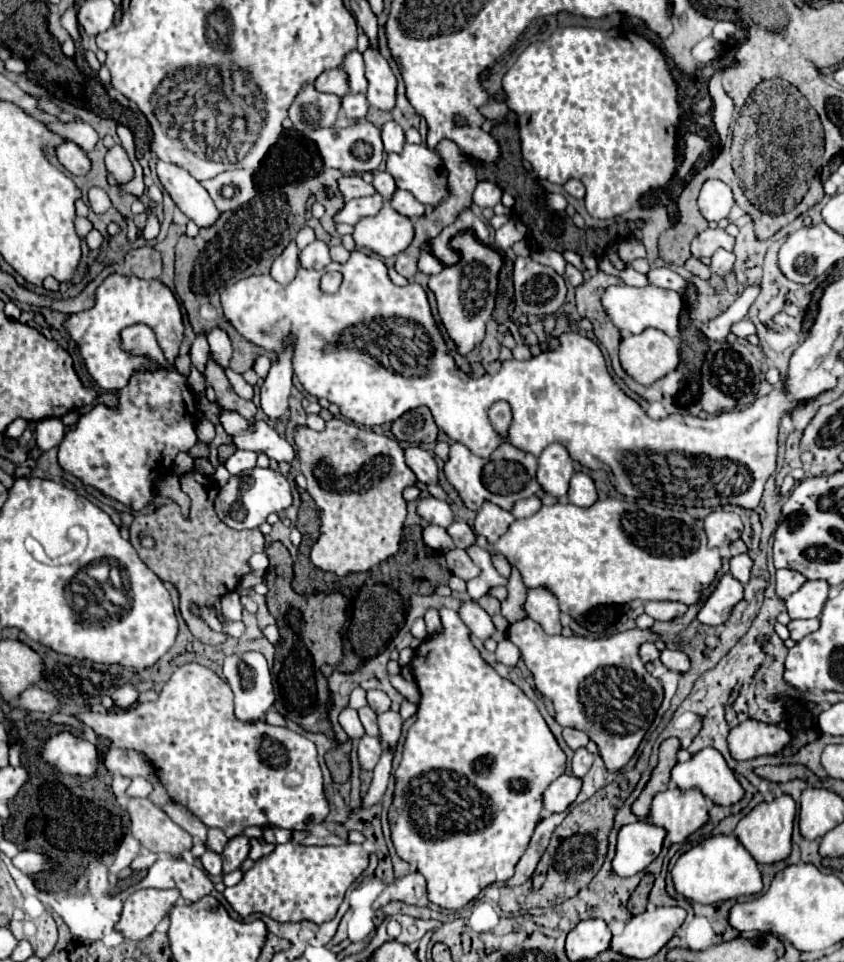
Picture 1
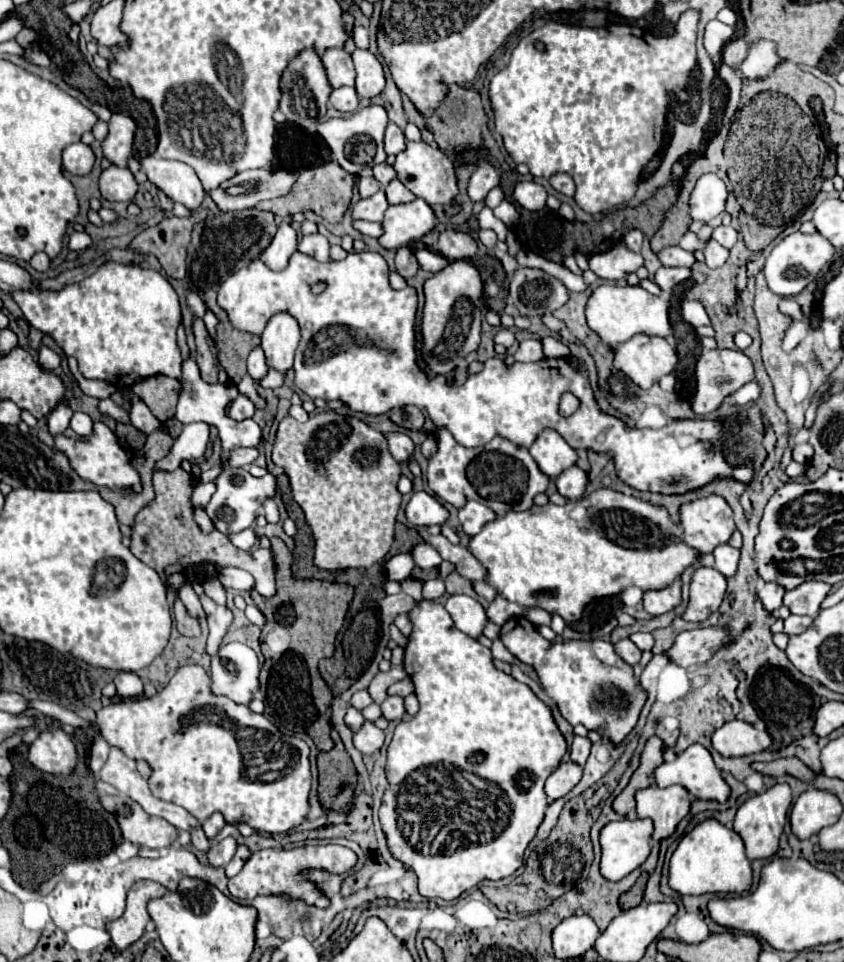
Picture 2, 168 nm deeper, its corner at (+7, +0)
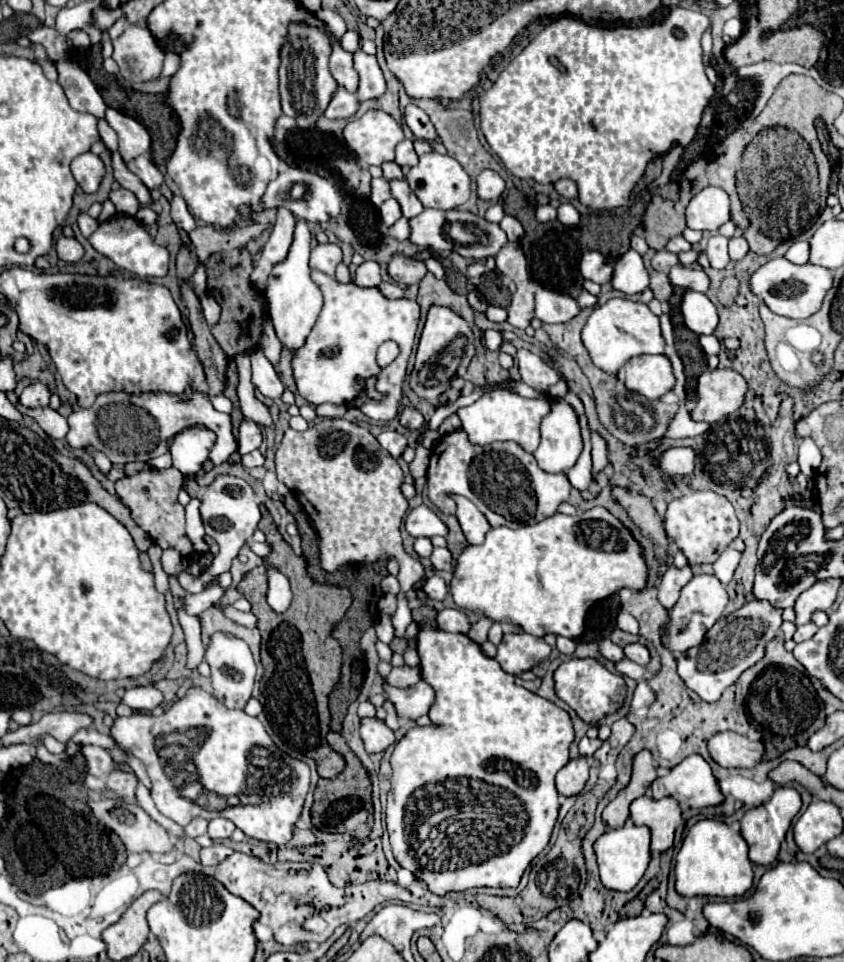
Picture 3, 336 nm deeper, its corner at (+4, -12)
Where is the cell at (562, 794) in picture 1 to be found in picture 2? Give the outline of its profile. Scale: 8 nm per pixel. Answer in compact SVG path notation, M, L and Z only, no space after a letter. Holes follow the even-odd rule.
M563 761L549 775L549 779L545 783L545 793L547 793L549 803L565 797L581 781L581 773L583 773L583 769L579 765L575 765L573 761Z

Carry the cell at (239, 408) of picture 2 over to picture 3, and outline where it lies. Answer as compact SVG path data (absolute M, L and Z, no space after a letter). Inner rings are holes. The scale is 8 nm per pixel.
M244 419L240 425L240 441L238 441L238 451L240 455L246 455L248 451L258 449L262 443L262 429L258 423Z

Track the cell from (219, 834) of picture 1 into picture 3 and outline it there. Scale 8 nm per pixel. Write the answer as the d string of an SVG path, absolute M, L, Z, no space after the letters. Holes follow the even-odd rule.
M218 817L218 819L212 819L212 821L210 821L210 825L208 825L208 835L210 835L212 839L218 839L218 841L220 841L220 839L228 839L234 829L236 829L236 827L234 827L232 821Z

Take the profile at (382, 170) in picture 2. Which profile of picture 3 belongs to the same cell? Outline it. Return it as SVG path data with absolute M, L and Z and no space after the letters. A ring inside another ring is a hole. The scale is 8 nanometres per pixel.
M394 161L384 163L384 165L382 165L382 169L384 169L384 177L386 177L388 181L390 181L390 179L404 179L402 167L400 167L398 163L394 163Z

